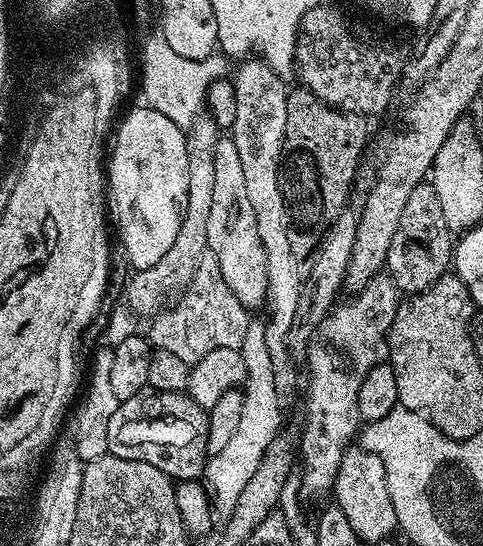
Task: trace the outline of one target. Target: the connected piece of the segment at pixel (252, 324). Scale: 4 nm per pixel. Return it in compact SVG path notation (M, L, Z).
M250 318L245 329L245 338L240 347L242 361L245 362L246 381L242 388L242 409L240 427L236 435L221 453L210 456L206 461L205 486L212 501L214 510L222 515L229 515L236 507L237 499L252 480L254 473L260 468L261 459L269 445L280 434L283 423L283 407L281 397L277 393L277 381L273 373L273 360L269 357L269 348L265 346L266 322L260 318Z

